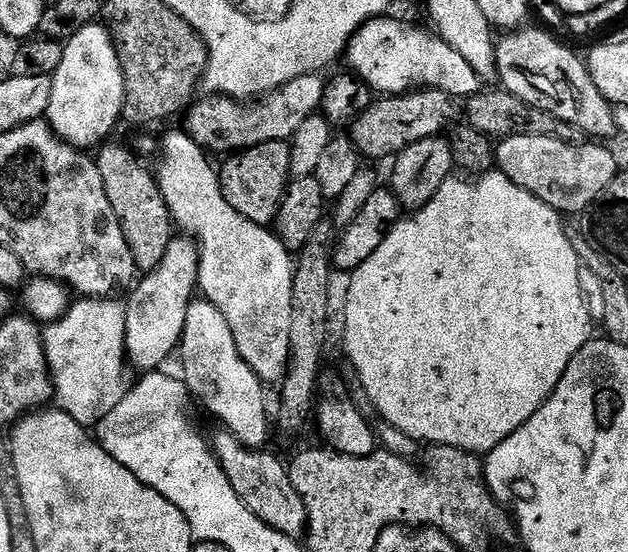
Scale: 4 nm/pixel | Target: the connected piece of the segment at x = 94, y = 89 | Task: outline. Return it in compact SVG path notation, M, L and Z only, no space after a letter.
M105 24L85 25L68 38L62 50L64 59L60 59L60 67L56 67L50 78L52 95L44 117L61 141L75 149L90 151L90 148L101 146L122 121L122 111L126 107L124 71Z

